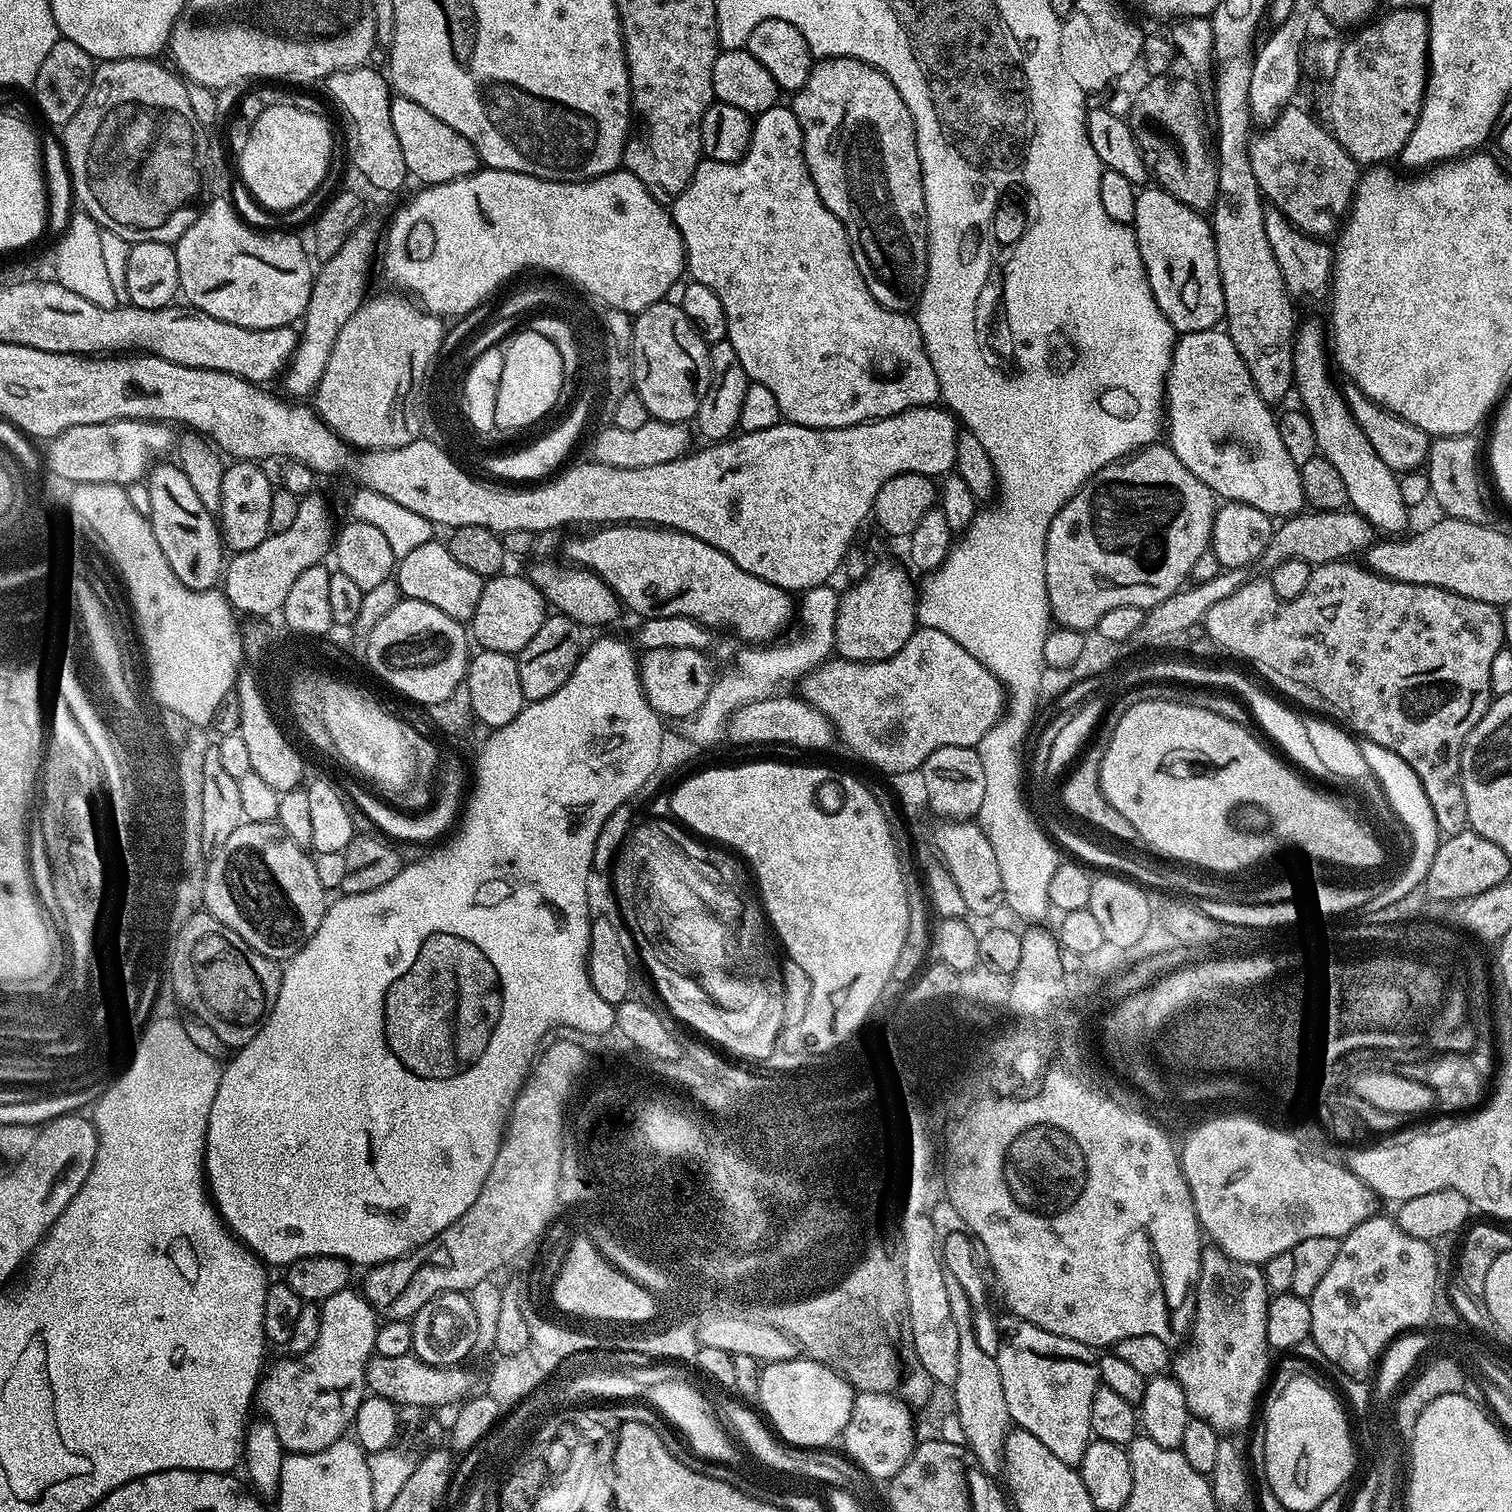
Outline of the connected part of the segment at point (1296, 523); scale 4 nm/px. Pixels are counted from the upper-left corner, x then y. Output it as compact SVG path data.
M1306 510L1301 514L1281 519L1275 525L1270 542L1258 561L1265 570L1277 568L1287 560L1305 560L1310 565L1329 564L1335 560L1350 558L1374 543L1378 533L1372 523L1351 510Z

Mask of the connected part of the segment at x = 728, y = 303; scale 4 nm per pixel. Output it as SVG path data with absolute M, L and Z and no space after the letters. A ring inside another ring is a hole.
M777 106L755 117L748 153L741 160L727 164L707 158L701 159L686 190L682 190L682 194L671 201L670 211L684 243L687 275L695 283L710 286L710 290L718 294L718 302L722 302L722 310L726 310L728 319L726 339L734 346L738 362L742 362L742 370L746 370L749 381L766 386L766 390L770 390L770 394L778 398L780 415L787 423L801 424L807 428L849 428L855 424L866 424L869 420L893 416L907 408L926 408L941 399L938 378L924 349L920 325L909 313L892 312L883 308L874 298L874 294L870 294L860 267L856 265L857 253L848 238L848 231L844 229L843 222L824 205L822 198L818 198L818 190L804 161L802 126L798 126L798 118L792 113L791 107Z

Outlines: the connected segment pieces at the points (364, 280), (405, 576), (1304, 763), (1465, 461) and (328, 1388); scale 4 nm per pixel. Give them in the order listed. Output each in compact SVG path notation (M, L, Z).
M371 222L362 223L354 230L354 234L350 234L350 238L346 238L346 242L342 242L342 250L335 252L329 260L323 261L324 269L315 273L312 297L302 317L304 332L302 328L296 350L282 376L285 388L283 391L289 397L308 398L304 396L311 397L315 393L326 370L326 362L330 362L330 354L342 326L346 326L346 322L360 309L361 304L365 303L364 291L368 288L368 271L372 268L372 259L375 256L377 259L381 240L381 229L376 229Z
M433 538L426 546L417 546L411 554L399 557L394 579L400 593L409 600L430 602L430 606L438 606L442 614L450 614L450 618L461 622L470 622L474 618L474 610L478 610L478 598L482 598L485 577L474 574L474 570L462 566L458 558L448 549L447 543Z
M1214 666L1210 672L1200 672L1200 680L1212 680L1208 686L1209 689L1223 690L1225 693L1239 698L1244 707L1251 712L1252 719L1258 725L1258 728L1260 724L1261 730L1264 731L1265 734L1277 744L1275 747L1279 749L1279 751L1283 753L1283 755L1287 757L1287 759L1291 761L1291 763L1295 765L1297 769L1305 768L1305 770L1300 770L1303 770L1305 773L1307 773L1309 777L1327 777L1329 773L1326 770L1324 763L1321 763L1321 760L1317 757L1317 753L1313 749L1313 745L1309 743L1309 739L1304 740L1304 731L1306 731L1306 729L1300 728L1300 724L1298 722L1299 715L1297 715L1297 713L1293 711L1291 707L1287 712L1284 712L1285 708L1287 708L1289 705L1277 699L1277 697L1273 695L1271 691L1268 691L1269 693L1263 692L1263 690L1259 688L1261 685L1257 683L1257 681L1253 679L1251 675L1249 676L1250 677L1243 676L1242 673L1235 672L1235 670L1232 668L1221 668L1221 666Z
M1475 435L1441 436L1428 445L1426 473L1429 478L1431 499L1441 508L1445 517L1475 524L1485 523L1488 508L1484 505L1484 492L1480 489L1480 468L1476 465Z
M351 1287L343 1288L338 1294L322 1301L318 1342L314 1342L314 1346L305 1356L282 1361L269 1376L267 1373L259 1389L258 1404L264 1407L263 1415L273 1424L281 1446L289 1453L326 1450L326 1446L347 1433L344 1432L347 1428L349 1431L353 1427L356 1411L366 1399L364 1369L368 1367L368 1362L376 1351L378 1313L359 1291L352 1291Z

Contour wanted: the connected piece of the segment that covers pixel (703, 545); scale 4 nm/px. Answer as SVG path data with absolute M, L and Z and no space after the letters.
M639 522L635 524L614 524L611 526L600 526L592 532L589 536L576 536L573 540L566 539L563 541L562 549L564 548L564 556L569 565L579 566L588 569L595 576L600 576L602 582L606 582L606 586L610 586L610 590L614 590L614 594L620 600L621 605L625 609L628 608L632 612L637 612L640 618L647 618L649 616L657 616L658 618L670 618L671 616L685 616L691 620L696 620L703 624L710 630L717 630L716 628L729 628L732 632L737 632L738 635L744 639L744 642L751 642L753 645L760 646L765 642L772 642L781 635L780 631L787 626L788 623L793 623L794 620L794 596L793 593L787 592L784 588L774 586L770 582L766 582L762 578L758 578L754 574L750 574L746 570L742 570L742 566L738 566L726 554L722 554L722 550L718 550L714 546L710 546L706 542L702 542L698 538L694 538L685 532L677 532L674 528L661 528L659 526L645 526Z

